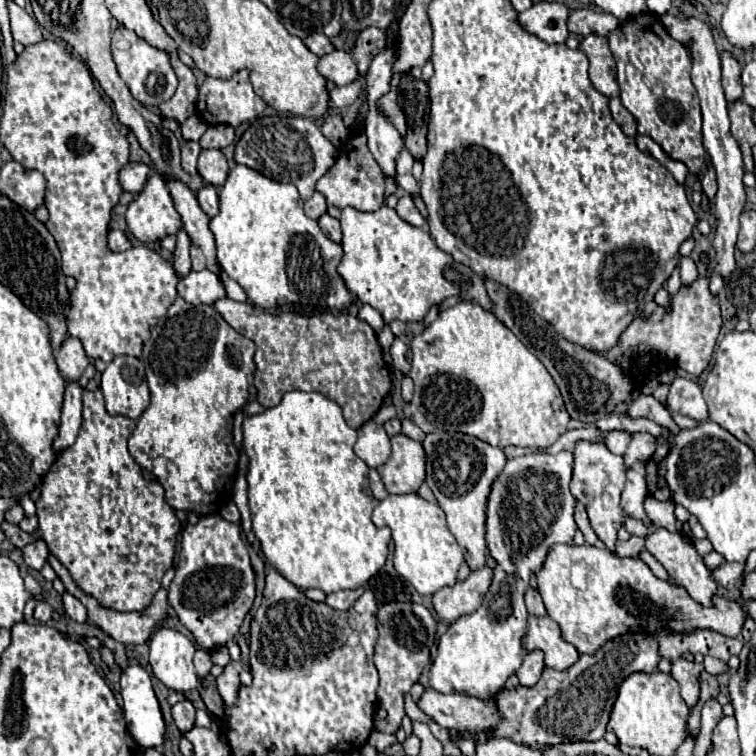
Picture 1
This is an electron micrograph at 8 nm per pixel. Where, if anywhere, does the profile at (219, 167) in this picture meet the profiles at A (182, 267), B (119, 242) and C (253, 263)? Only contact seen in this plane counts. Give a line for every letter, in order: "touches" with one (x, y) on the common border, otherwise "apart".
A: apart
B: apart
C: touches (225, 179)

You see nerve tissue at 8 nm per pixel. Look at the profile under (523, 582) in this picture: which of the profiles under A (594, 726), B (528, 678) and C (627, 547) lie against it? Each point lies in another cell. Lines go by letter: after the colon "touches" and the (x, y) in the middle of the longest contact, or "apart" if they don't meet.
A: touches (496, 692)
B: touches (521, 663)
C: apart

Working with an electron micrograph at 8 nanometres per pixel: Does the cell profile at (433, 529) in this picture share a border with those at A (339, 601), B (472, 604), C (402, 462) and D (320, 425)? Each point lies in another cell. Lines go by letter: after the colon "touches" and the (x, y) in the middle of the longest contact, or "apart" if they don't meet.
A: apart
B: touches (443, 586)
C: touches (403, 493)
D: touches (380, 525)

